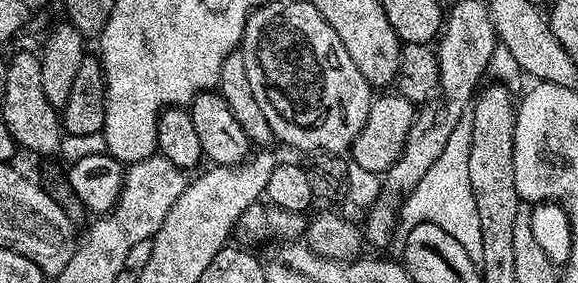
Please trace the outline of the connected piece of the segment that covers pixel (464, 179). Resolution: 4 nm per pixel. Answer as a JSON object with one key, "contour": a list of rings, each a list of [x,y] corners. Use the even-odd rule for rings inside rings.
{"contour":[[[471,113],[462,118],[448,136],[448,144],[440,154],[440,160],[421,177],[419,184],[403,199],[399,207],[399,231],[406,233],[420,223],[434,223],[444,228],[450,236],[460,241],[474,262],[481,263],[481,229],[476,210],[475,194],[472,192],[468,162],[474,140],[474,120]]]}

